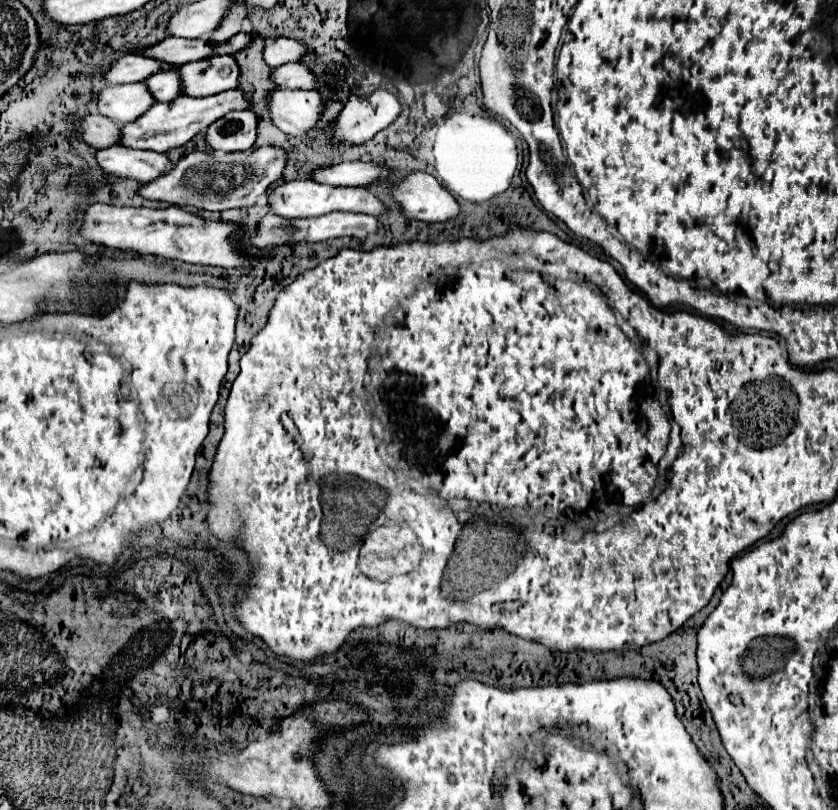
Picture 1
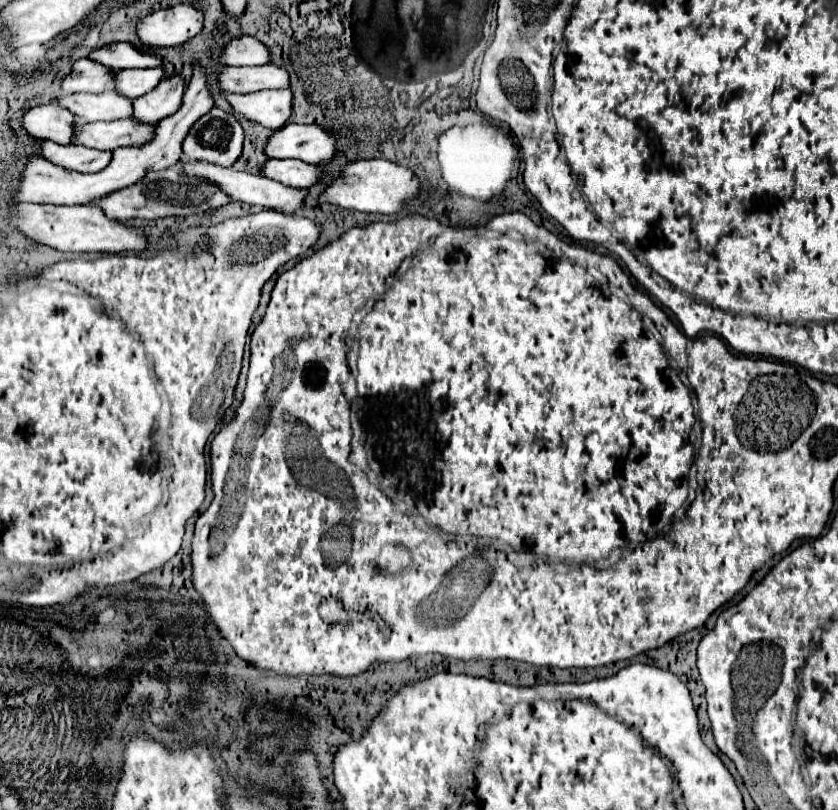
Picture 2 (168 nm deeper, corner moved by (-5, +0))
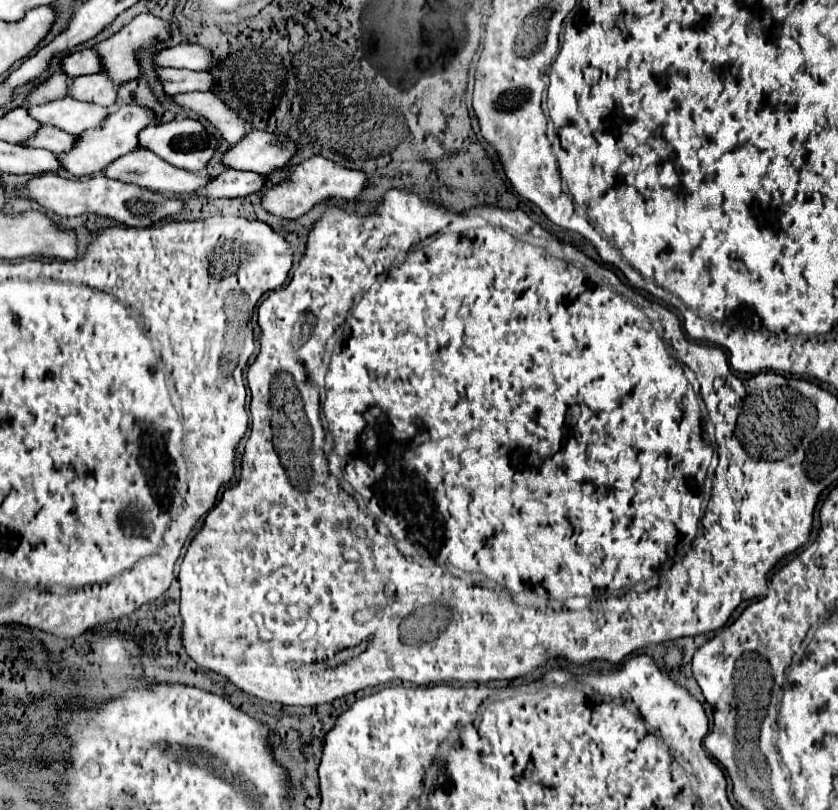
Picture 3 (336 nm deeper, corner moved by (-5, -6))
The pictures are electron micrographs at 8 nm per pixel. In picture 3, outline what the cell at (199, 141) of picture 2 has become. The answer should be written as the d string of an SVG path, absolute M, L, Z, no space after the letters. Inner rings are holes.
M175 119L171 123L159 123L159 125L149 125L139 133L139 145L153 151L167 163L189 169L189 171L201 171L207 167L207 163L213 159L217 151L217 137L211 135L205 125L197 119Z

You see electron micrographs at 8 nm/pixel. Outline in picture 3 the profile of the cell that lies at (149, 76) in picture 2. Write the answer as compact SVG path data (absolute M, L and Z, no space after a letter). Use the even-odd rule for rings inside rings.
M83 75L73 79L71 83L71 95L81 101L91 101L103 107L115 107L117 103L117 91L119 87L105 75Z

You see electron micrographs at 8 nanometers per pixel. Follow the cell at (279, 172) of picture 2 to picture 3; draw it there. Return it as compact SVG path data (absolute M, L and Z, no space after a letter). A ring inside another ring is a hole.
M223 171L217 179L213 179L201 193L199 197L247 197L251 193L257 193L265 187L265 177L251 173L251 171Z

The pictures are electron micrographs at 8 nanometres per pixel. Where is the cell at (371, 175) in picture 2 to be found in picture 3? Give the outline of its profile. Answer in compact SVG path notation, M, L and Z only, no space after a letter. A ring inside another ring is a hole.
M313 157L297 167L291 169L291 177L283 181L281 185L269 189L263 197L263 209L277 217L287 217L287 219L299 219L307 211L311 211L315 205L325 203L327 199L345 199L345 201L357 201L367 187L369 177L363 171L357 169L347 169L341 163L323 159L323 157Z

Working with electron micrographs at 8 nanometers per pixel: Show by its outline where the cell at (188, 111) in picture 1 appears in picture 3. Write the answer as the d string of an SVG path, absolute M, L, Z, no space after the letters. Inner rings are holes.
M43 125L39 129L39 133L29 139L25 145L27 147L43 147L43 149L49 149L53 153L61 153L61 151L69 151L69 147L73 147L73 143L77 143L77 135L69 135L61 129L53 129L49 125Z

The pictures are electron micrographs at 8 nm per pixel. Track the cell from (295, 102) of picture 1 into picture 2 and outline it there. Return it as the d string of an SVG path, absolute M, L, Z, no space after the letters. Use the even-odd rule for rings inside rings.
M265 89L245 95L225 93L223 97L237 115L267 129L281 129L291 117L293 95L289 89Z

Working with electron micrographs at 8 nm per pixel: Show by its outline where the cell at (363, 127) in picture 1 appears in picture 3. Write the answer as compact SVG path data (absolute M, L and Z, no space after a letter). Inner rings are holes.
M251 131L247 137L235 143L231 151L227 151L223 165L231 169L269 175L277 169L287 167L293 155L297 155L297 147L293 147L293 143L289 143L289 139L285 139L283 135Z

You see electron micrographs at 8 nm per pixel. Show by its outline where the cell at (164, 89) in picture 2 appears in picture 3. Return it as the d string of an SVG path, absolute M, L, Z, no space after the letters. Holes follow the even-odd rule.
M123 105L119 109L115 109L101 127L97 129L89 129L83 131L77 145L69 151L69 153L61 153L61 165L63 169L67 169L69 173L73 173L75 177L83 177L83 175L95 175L99 171L105 171L105 167L109 163L113 163L113 159L119 159L121 155L127 155L129 151L133 151L137 147L137 135L141 129L155 125L157 123L157 113L151 107L143 107L143 105Z

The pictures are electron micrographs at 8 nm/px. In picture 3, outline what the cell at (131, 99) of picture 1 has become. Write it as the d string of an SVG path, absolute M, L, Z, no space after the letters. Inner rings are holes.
M57 99L45 105L29 107L29 113L43 125L61 127L67 133L79 135L81 131L101 127L101 119L109 115L109 109L97 107L97 103L81 103L79 99Z

